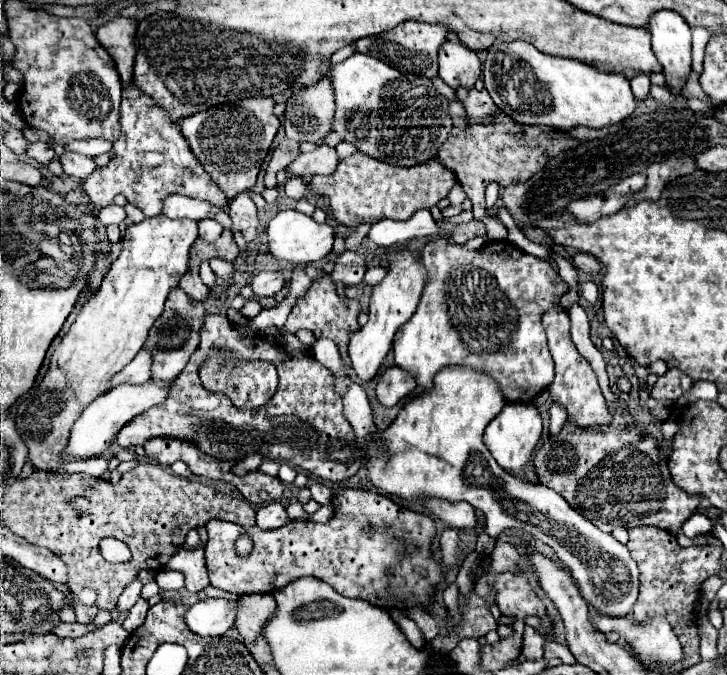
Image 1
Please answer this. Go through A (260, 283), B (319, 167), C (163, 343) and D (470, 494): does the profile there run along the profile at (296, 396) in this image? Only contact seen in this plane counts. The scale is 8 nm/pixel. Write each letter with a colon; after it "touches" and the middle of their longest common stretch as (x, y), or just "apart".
A: apart
B: apart
C: touches (196, 349)
D: touches (353, 431)

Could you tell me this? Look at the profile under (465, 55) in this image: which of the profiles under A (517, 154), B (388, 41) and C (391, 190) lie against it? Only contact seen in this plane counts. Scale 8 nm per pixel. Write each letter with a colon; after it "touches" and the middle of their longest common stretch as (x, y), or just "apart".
A: touches (464, 87)
B: touches (438, 57)
C: apart

